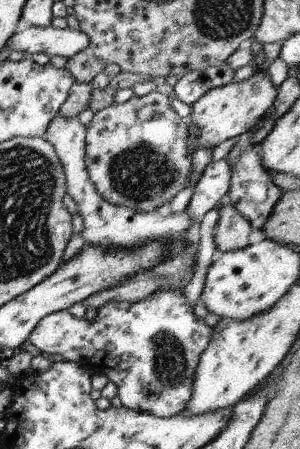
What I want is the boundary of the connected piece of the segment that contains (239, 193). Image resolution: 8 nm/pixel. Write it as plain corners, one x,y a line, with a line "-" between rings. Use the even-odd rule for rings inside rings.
253,129
240,134
225,156
229,158
229,164
231,164
231,178
229,178
226,199
249,222
251,228
260,230
261,226
267,222
273,206
281,198
283,192
273,185
271,178
264,172
258,148
251,142
251,132

